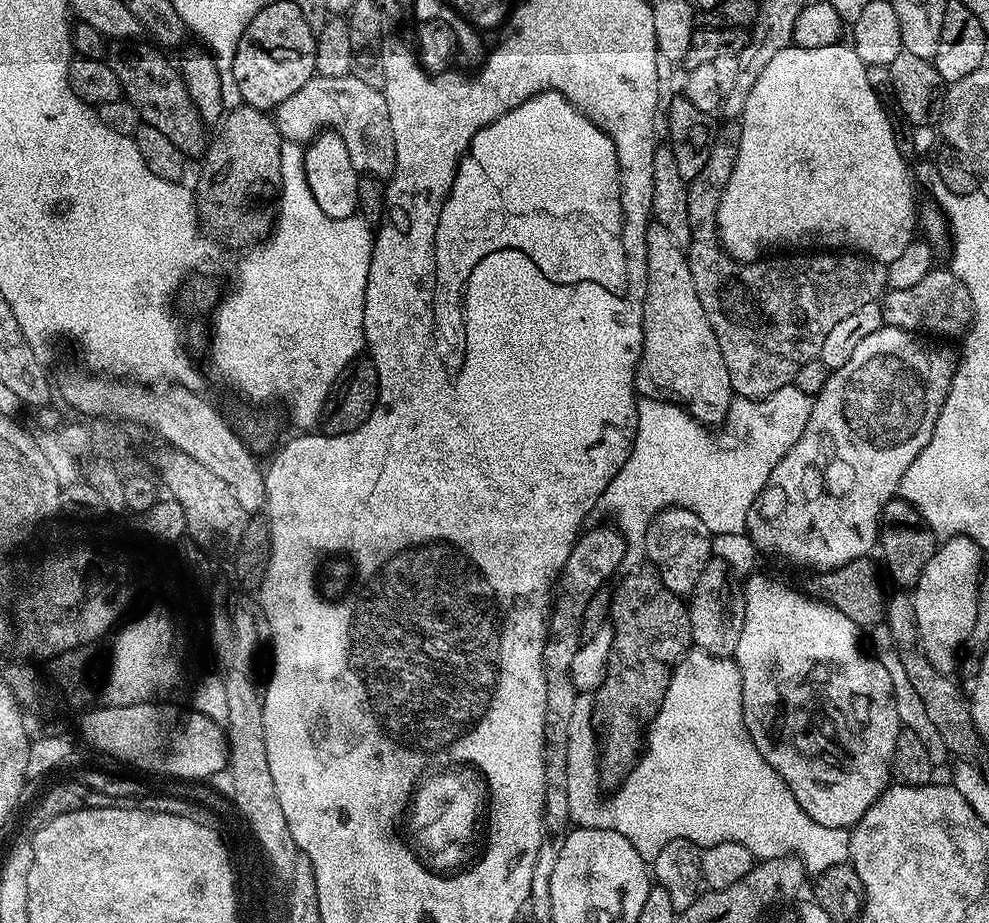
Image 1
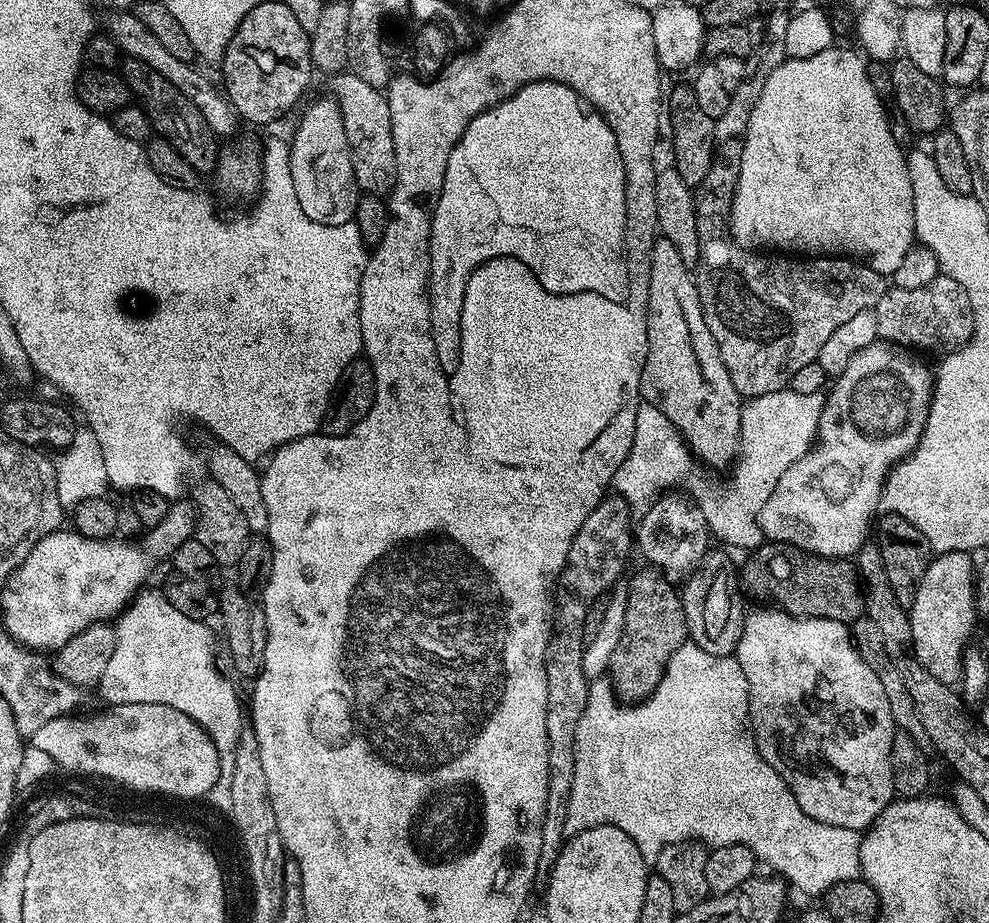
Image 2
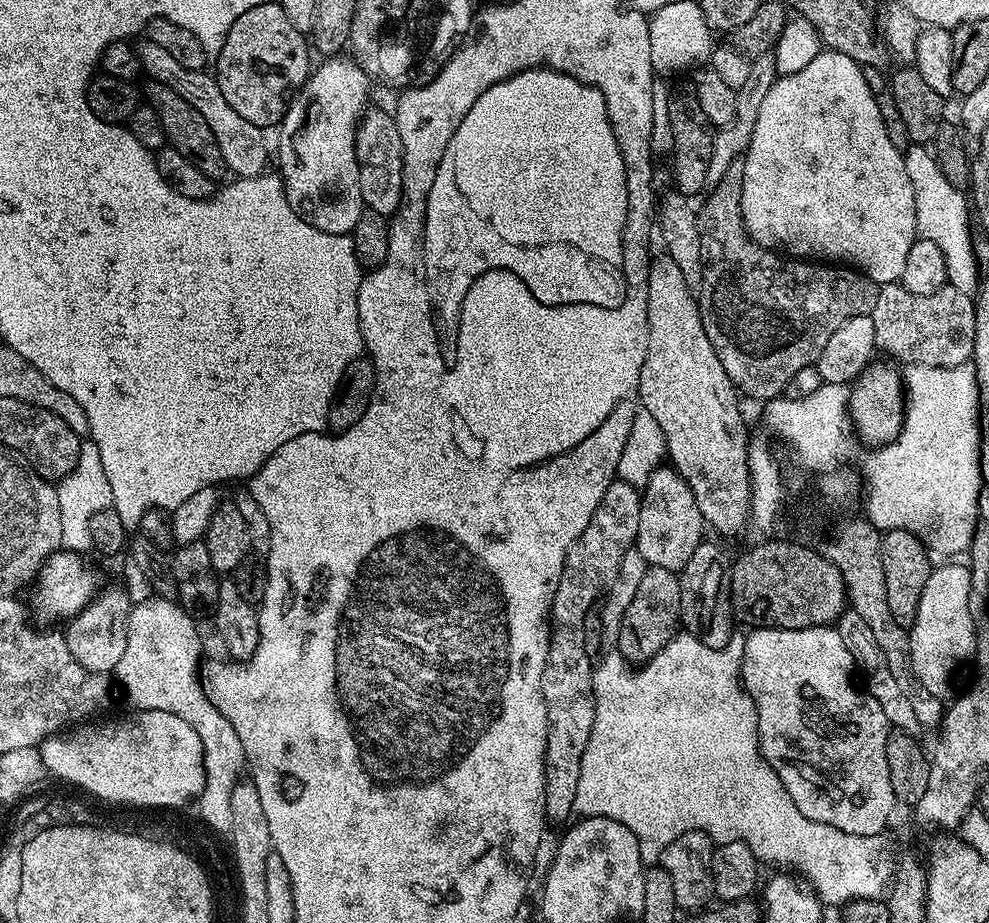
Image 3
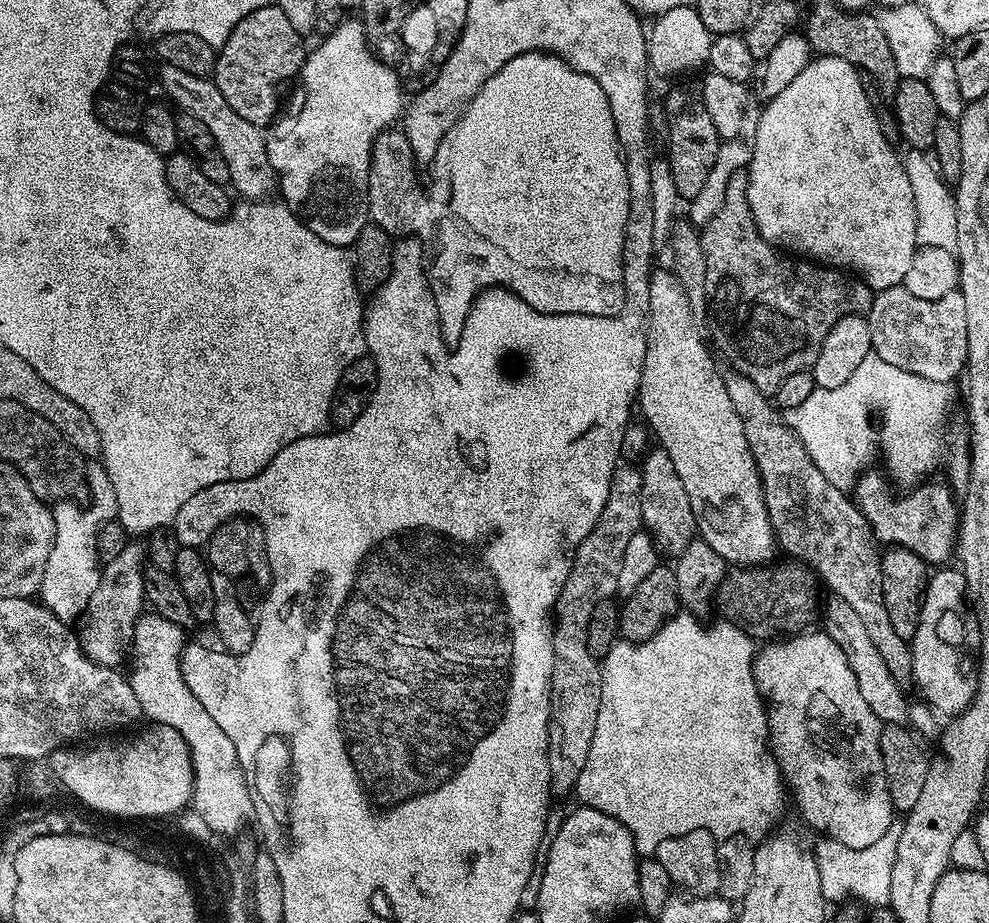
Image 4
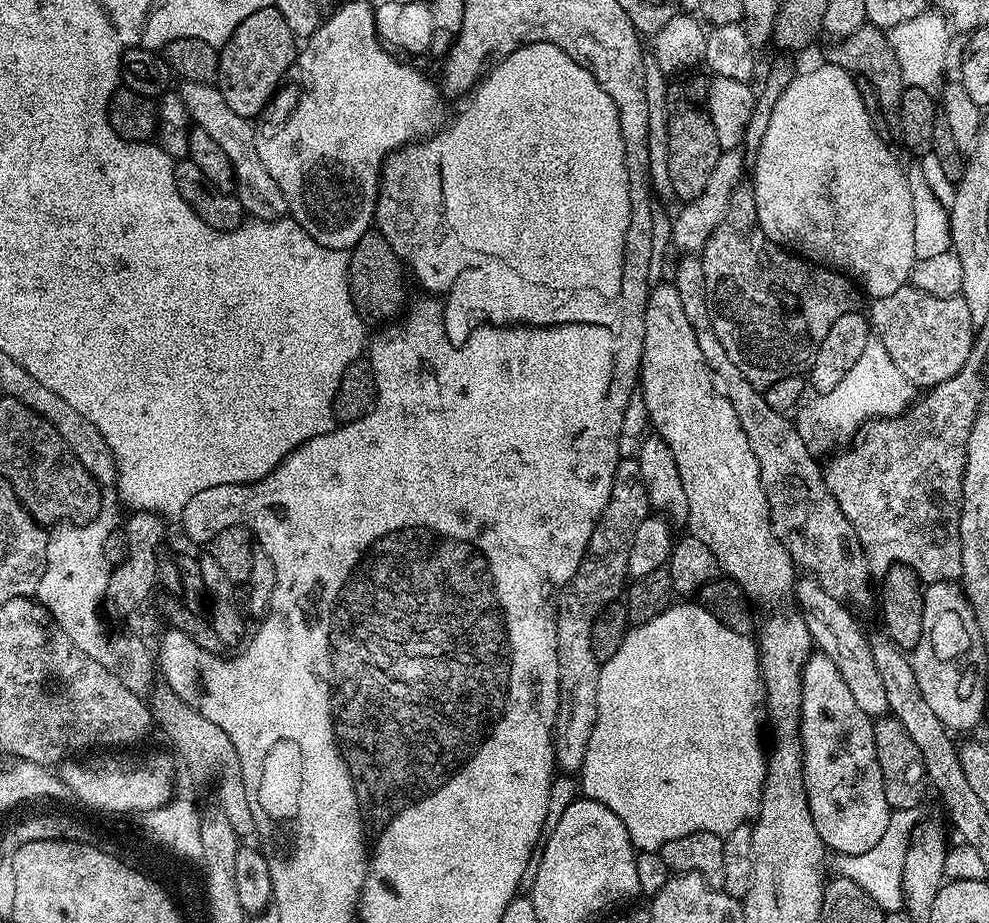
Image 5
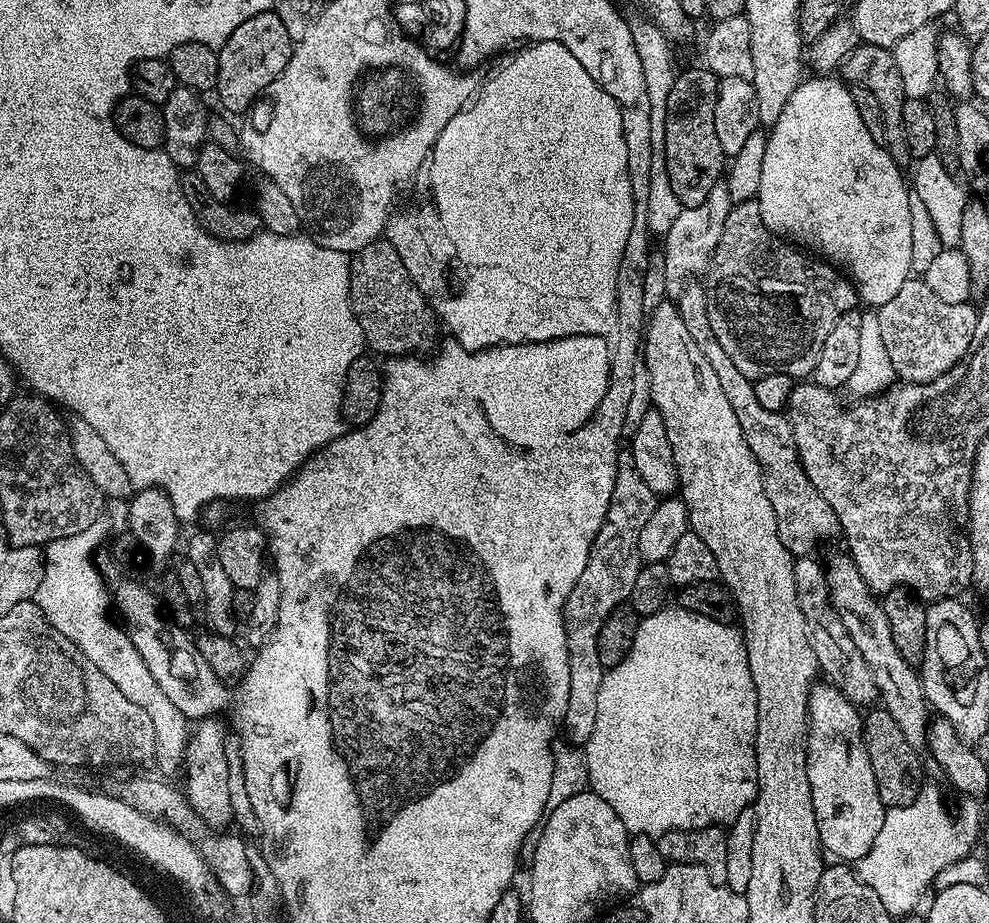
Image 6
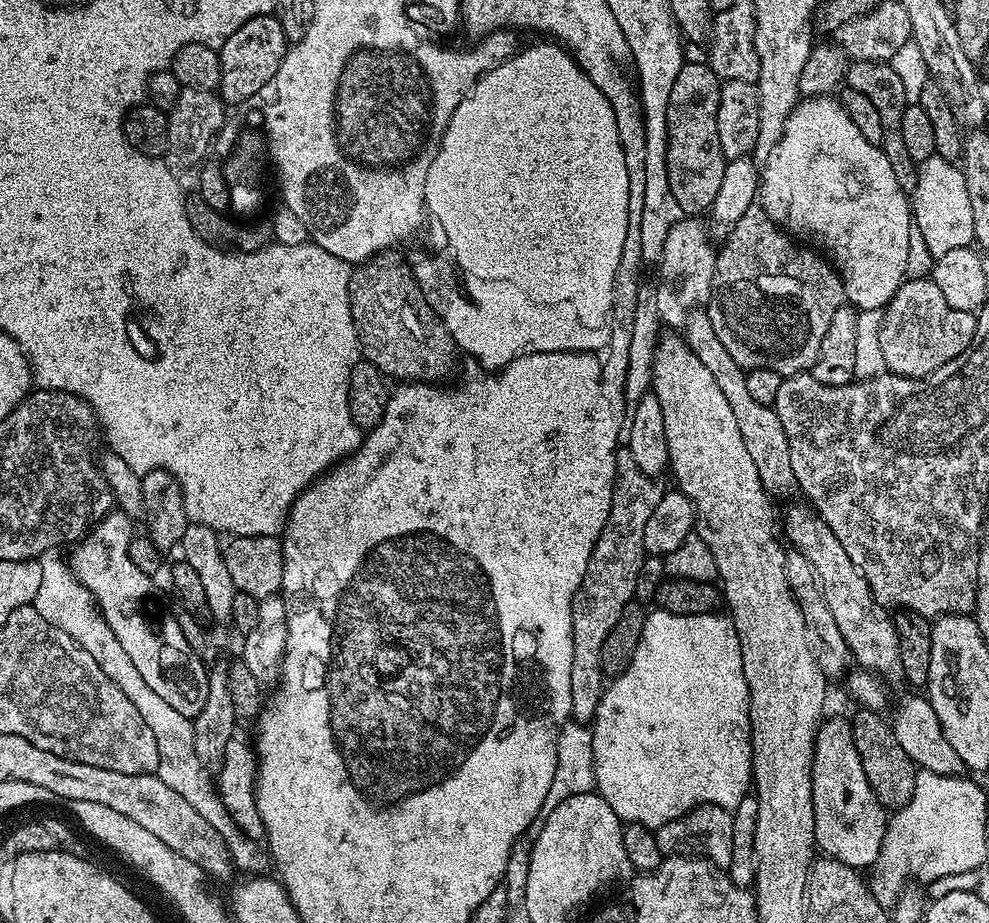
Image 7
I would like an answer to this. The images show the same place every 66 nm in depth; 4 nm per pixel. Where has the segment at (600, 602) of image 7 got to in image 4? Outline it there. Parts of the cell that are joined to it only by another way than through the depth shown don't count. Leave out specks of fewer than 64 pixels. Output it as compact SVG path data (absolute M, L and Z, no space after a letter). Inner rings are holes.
M617 467L612 473L610 494L606 498L606 506L602 506L602 514L590 533L576 547L576 557L572 560L572 569L566 578L566 586L562 586L560 597L554 609L554 627L552 629L552 645L554 646L554 670L552 671L552 714L548 730L548 769L550 782L555 795L564 796L573 791L586 767L586 754L590 754L590 742L594 742L594 726L598 726L598 710L602 702L602 678L600 664L590 654L586 646L586 634L590 626L590 618L594 614L594 606L603 600L612 600L617 595L618 574L622 567L622 553L630 543L630 538L641 531L642 518L642 478L639 467Z

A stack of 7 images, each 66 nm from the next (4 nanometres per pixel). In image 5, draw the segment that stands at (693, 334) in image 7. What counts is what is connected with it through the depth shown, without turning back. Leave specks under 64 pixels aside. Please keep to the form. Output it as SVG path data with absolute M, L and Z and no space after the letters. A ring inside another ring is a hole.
M684 254L679 258L681 260L676 264L674 283L678 290L678 298L682 298L682 311L686 314L690 326L694 326L694 338L698 338L698 347L702 349L702 358L706 358L706 366L710 366L712 377L716 380L716 389L727 398L730 406L734 406L734 414L738 414L738 422L742 422L742 430L746 430L746 442L750 442L750 450L754 450L754 458L758 458L760 481L764 487L766 502L770 506L770 522L772 532L776 536L776 543L786 546L797 569L816 577L816 581L831 596L839 596L853 605L868 604L871 600L873 603L874 588L873 585L872 588L868 585L868 580L870 581L868 559L864 557L862 546L854 534L854 525L846 518L846 514L842 514L834 494L830 494L824 481L821 465L816 465L811 450L804 445L799 430L788 421L789 417L783 412L770 410L770 406L766 406L763 391L743 376L741 370L734 366L732 359L729 359L729 355L718 342L718 337L714 334L710 322L710 310L707 309L706 277L703 273L701 257L696 254Z

